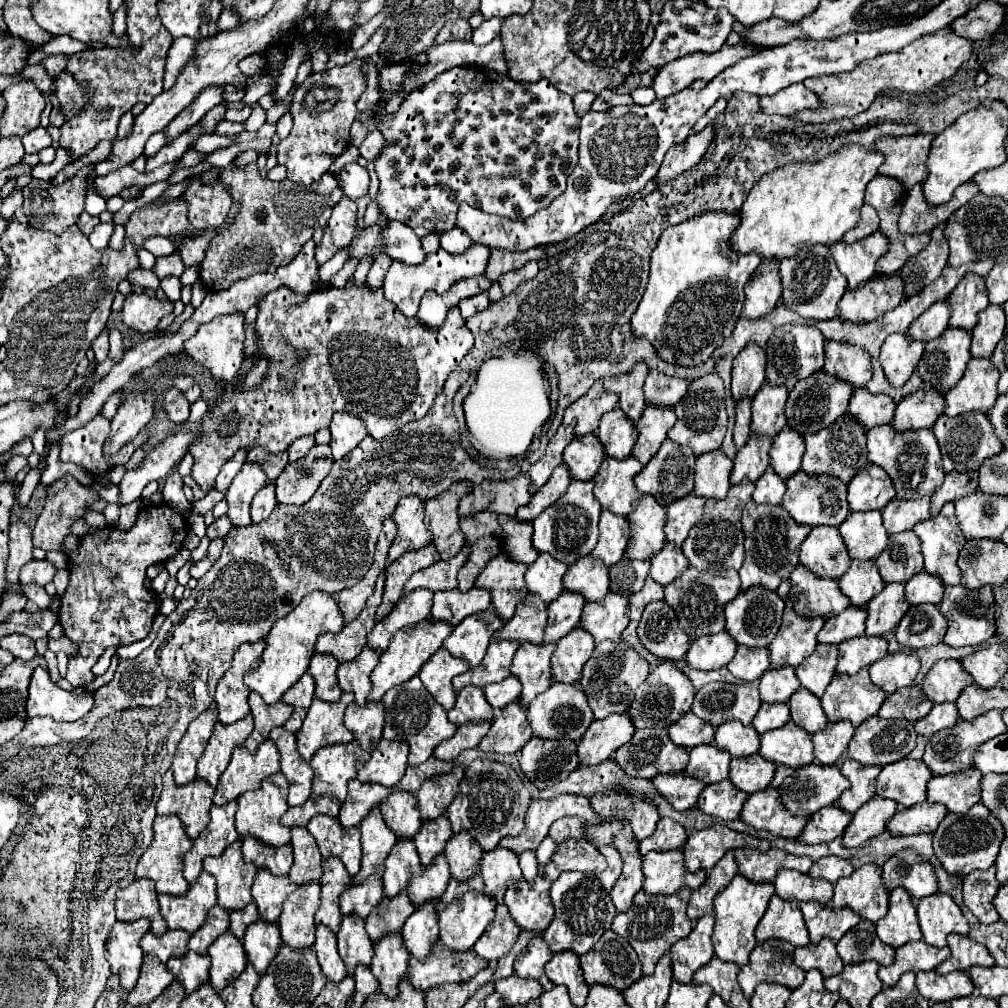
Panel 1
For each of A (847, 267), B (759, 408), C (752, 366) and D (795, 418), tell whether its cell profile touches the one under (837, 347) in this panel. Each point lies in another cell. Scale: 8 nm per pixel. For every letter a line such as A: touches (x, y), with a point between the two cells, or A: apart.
A: apart
B: apart
C: apart
D: touches (839, 378)

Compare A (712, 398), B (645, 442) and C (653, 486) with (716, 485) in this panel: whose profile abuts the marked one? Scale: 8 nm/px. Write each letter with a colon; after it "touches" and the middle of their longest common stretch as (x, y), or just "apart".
A: touches (708, 452)
B: apart
C: touches (694, 473)

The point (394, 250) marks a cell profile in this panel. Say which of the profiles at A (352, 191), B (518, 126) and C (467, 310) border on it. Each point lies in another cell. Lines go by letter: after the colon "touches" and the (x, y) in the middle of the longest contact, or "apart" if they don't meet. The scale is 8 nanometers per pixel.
A: apart
B: touches (407, 226)
C: apart

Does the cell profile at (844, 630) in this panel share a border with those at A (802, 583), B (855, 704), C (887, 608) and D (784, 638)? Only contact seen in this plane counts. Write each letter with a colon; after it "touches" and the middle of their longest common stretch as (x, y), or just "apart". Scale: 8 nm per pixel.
A: touches (838, 613)
B: apart
C: touches (865, 619)
D: touches (819, 631)

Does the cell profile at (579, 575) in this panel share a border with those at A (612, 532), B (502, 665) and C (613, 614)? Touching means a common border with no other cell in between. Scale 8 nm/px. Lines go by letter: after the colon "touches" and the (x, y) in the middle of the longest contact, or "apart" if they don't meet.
A: touches (600, 559)
B: apart
C: touches (597, 600)

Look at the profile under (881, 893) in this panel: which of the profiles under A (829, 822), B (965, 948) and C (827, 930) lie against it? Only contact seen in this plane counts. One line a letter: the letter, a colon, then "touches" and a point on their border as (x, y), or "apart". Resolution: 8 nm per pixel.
A: apart
B: apart
C: touches (848, 907)

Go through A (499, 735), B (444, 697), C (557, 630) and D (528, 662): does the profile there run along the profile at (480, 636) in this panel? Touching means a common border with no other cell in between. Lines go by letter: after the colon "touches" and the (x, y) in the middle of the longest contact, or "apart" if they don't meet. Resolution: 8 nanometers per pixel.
A: apart
B: touches (457, 656)
C: apart
D: apart

